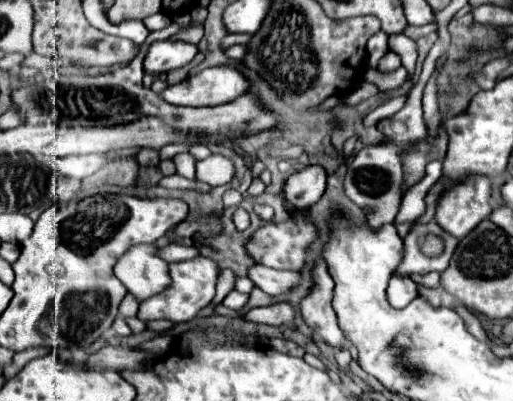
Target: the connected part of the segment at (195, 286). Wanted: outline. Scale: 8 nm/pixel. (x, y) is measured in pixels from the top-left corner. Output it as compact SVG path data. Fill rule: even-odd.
M198 256L194 260L170 264L170 276L172 276L172 286L168 290L164 290L162 294L158 294L158 296L154 296L154 298L140 304L138 318L142 322L160 320L160 318L166 318L166 320L172 320L172 322L188 322L204 306L208 306L210 300L214 298L216 282L218 282L218 266L216 266L214 260Z

